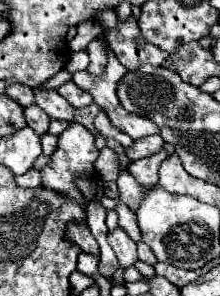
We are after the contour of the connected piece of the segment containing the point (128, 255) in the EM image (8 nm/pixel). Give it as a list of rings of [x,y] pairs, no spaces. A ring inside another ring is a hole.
[[[118,227],[114,233],[108,235],[108,243],[112,245],[116,257],[118,257],[118,267],[126,269],[138,261],[136,257],[136,243],[124,233],[122,227]]]

